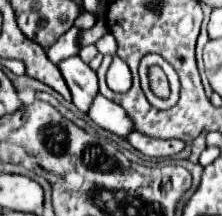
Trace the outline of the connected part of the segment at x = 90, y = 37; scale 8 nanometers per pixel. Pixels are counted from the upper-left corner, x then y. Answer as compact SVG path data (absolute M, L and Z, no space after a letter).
M100 18L92 28L88 28L88 30L82 30L82 32L80 32L78 48L84 48L84 46L88 46L88 44L96 44L104 34L108 34L108 28L106 28L104 18Z

